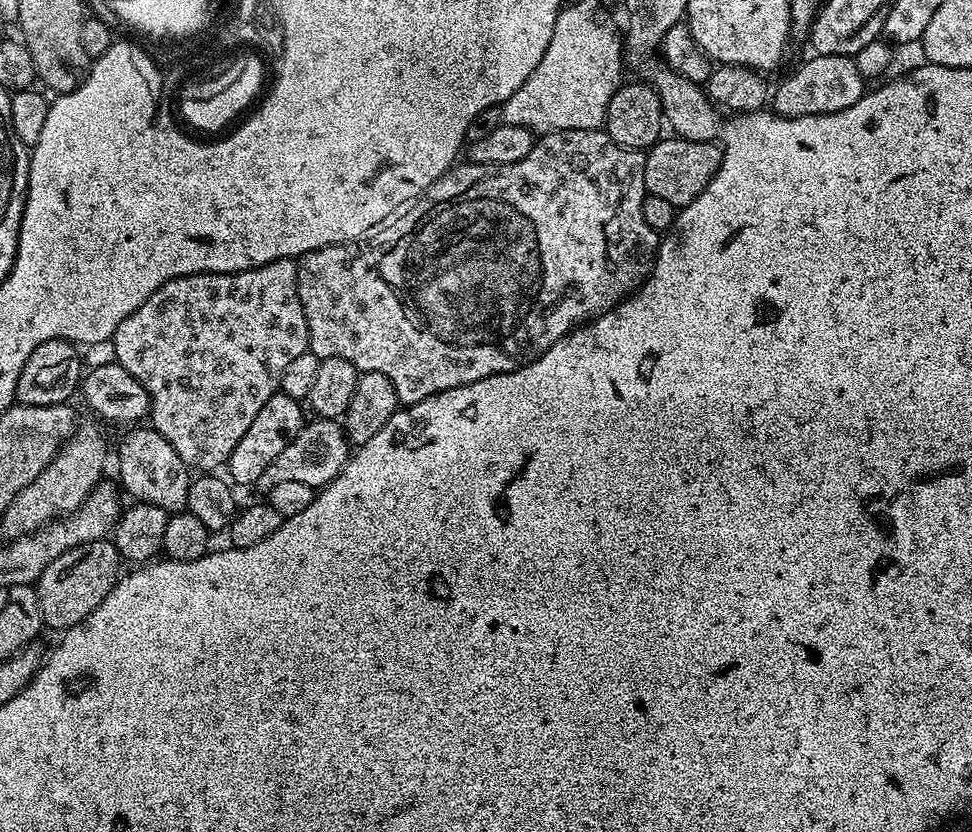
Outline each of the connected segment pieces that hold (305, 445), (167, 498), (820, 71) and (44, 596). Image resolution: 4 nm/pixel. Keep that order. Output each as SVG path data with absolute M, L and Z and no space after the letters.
M312 418L307 421L298 435L292 439L290 446L266 466L262 478L255 483L261 493L267 494L278 482L302 482L317 490L329 484L348 464L350 441L340 420L321 420Z
M132 426L125 432L128 433L121 438L120 449L118 449L117 452L115 449L114 452L114 464L116 460L117 466L120 467L120 480L118 479L119 487L123 489L127 495L129 492L129 494L133 496L131 498L133 501L141 504L158 506L170 514L185 511L188 507L190 469L187 464L182 462L182 458L178 458L174 446L170 446L170 442L166 442L166 438L162 438L162 434L158 434L151 426Z
M809 55L809 60L801 68L796 68L780 85L775 85L770 96L770 108L777 116L784 118L802 118L803 116L813 116L814 114L834 114L854 106L864 97L866 91L866 81L864 75L858 70L855 59L850 56L818 56Z
M105 538L86 542L66 550L36 579L35 590L38 594L38 610L45 625L50 629L67 630L78 626L110 594L121 575L122 557L111 539Z

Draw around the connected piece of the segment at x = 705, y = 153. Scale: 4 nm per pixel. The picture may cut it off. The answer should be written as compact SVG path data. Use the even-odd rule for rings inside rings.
M661 138L647 149L644 157L644 191L654 198L663 198L670 202L676 209L684 208L714 178L714 174L720 169L720 163L724 157L719 143L711 144L708 140L680 140L684 138Z

